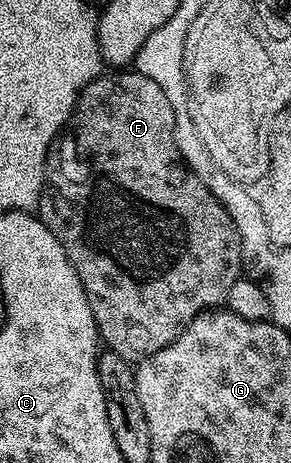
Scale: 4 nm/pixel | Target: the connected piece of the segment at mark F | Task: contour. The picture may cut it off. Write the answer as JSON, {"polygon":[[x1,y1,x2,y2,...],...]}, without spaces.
{"polygon":[[116,69,108,74,112,75,101,73,85,85,80,98,76,100,76,110,73,111,71,119,48,149,38,217,46,225,46,229,50,229,54,237,58,237,70,265,74,265,82,281,82,289,90,301,90,309,94,313,96,322,96,333,102,340,103,346,135,365,140,360,158,353,158,349,173,343,188,328,188,323,200,315,200,312,219,308,227,300,230,285,234,285,234,281,242,277,242,264,246,259,246,251,236,228,237,220,224,208,223,203,216,200,211,189,194,175,190,167,184,163,183,157,179,155,178,145,175,143,174,110,170,107,161,86,135,69]]}

